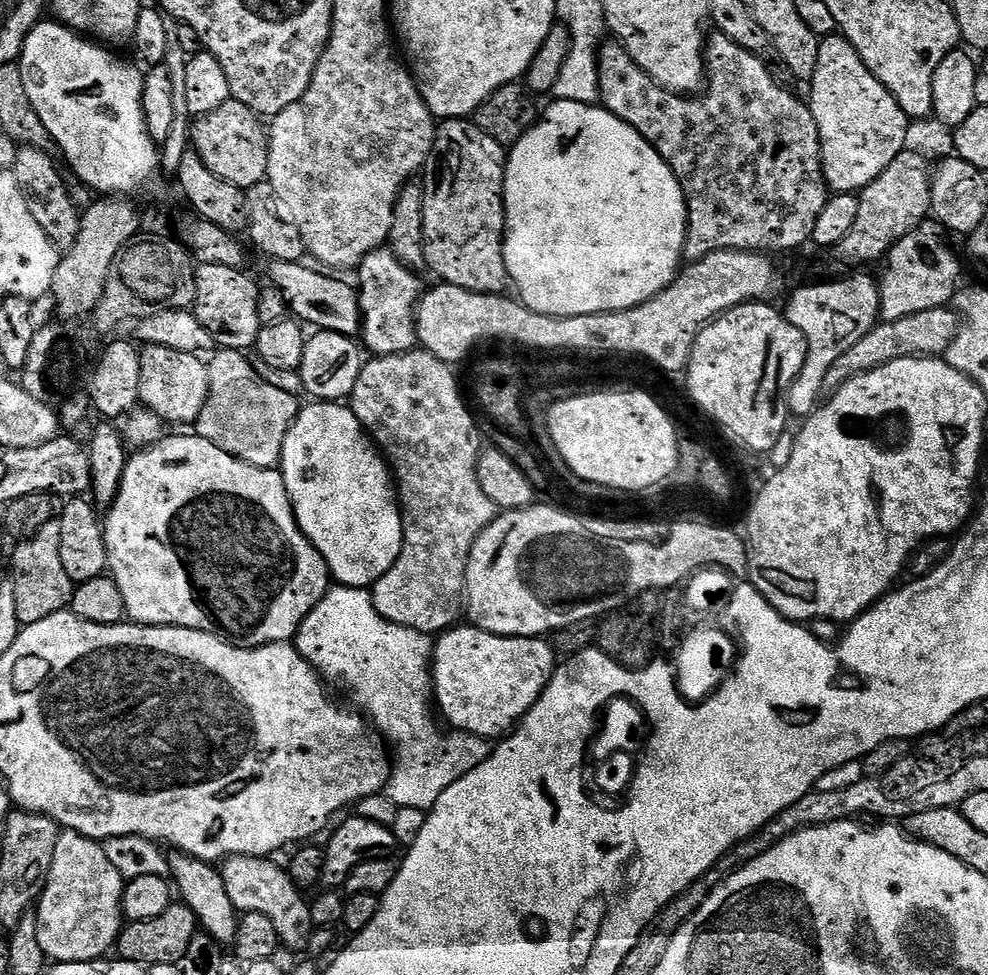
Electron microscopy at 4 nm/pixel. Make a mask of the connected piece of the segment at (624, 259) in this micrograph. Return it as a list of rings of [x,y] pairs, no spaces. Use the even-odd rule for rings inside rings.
[[[573,100],[551,101],[548,109],[517,144],[511,145],[504,166],[504,257],[508,279],[520,293],[519,299],[530,310],[547,316],[581,316],[599,312],[621,312],[654,298],[676,279],[685,259],[684,239],[688,229],[688,207],[678,178],[655,148],[622,118],[603,106]]]

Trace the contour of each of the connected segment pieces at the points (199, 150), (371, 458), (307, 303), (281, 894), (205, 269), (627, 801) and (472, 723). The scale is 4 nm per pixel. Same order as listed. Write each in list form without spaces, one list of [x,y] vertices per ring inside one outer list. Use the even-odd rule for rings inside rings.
[[[230,99],[218,110],[191,121],[191,147],[218,178],[242,189],[265,183],[268,174],[268,134],[265,121],[250,106]]]
[[[340,402],[305,403],[296,415],[296,421],[290,426],[290,430],[282,442],[282,454],[280,455],[278,471],[284,475],[284,485],[288,491],[288,497],[292,503],[292,509],[296,515],[298,526],[302,530],[302,534],[316,547],[318,554],[326,562],[329,577],[337,585],[345,588],[371,589],[372,585],[377,584],[382,578],[382,574],[386,574],[386,570],[390,570],[390,566],[394,566],[394,562],[402,550],[404,527],[402,526],[402,518],[400,517],[398,489],[394,483],[391,467],[387,459],[378,451],[377,445],[373,443],[368,433],[364,431],[364,427],[358,422],[358,418],[352,412],[351,407],[345,406]]]
[[[277,260],[267,265],[268,276],[275,288],[286,298],[291,315],[297,321],[305,325],[313,324],[313,329],[323,330],[325,332],[337,332],[343,336],[355,337],[362,328],[362,317],[360,314],[360,298],[355,287],[352,288],[344,280],[335,280],[335,275],[327,271],[315,272],[310,270],[307,263],[304,262],[282,262]]]
[[[229,856],[220,868],[222,882],[226,882],[226,894],[234,902],[237,913],[254,912],[266,914],[274,922],[281,945],[293,950],[307,949],[314,925],[310,918],[310,903],[305,893],[296,887],[289,873],[271,864],[271,859],[262,856]],[[305,898],[305,900],[304,900]]]
[[[201,264],[196,268],[196,302],[194,305],[194,311],[198,322],[202,322],[202,326],[206,329],[209,334],[212,335],[213,341],[220,348],[235,348],[237,350],[248,350],[253,347],[260,333],[262,327],[260,322],[260,289],[261,285],[259,283],[255,284],[250,277],[247,276],[247,271],[241,270],[239,268],[231,268],[230,266],[214,266],[213,264]]]
[[[612,692],[608,700],[596,704],[578,766],[584,800],[588,800],[596,812],[618,814],[632,808],[636,780],[640,780],[640,768],[644,768],[644,760],[648,760],[648,748],[652,748],[655,736],[656,720],[652,720],[648,704],[644,704],[636,692]]]
[[[475,626],[460,627],[449,628],[432,649],[435,707],[439,715],[444,715],[443,723],[449,729],[503,738],[519,725],[546,690],[558,667],[558,653],[544,638],[499,636]]]

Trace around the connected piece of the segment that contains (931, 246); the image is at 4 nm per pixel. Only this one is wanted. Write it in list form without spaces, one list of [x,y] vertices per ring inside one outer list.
[[[929,218],[919,224],[906,238],[897,242],[892,251],[886,257],[888,269],[884,277],[879,277],[880,285],[880,320],[897,320],[898,318],[910,318],[910,314],[922,314],[922,310],[934,310],[953,303],[960,282],[960,260],[956,252],[944,241],[946,229],[943,224],[936,223],[935,219]]]

